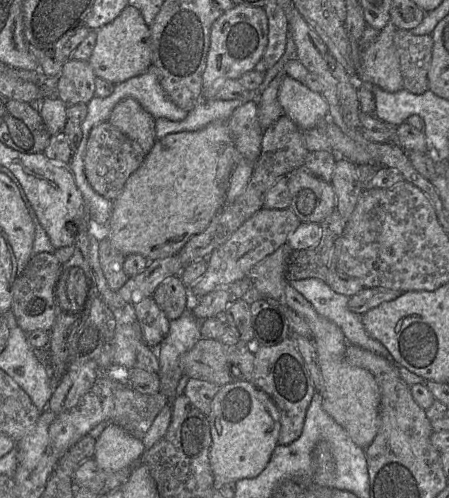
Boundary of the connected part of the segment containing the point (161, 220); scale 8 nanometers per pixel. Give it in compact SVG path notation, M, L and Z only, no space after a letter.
M227 121L211 123L198 131L168 134L156 140L122 192L112 201L111 216L102 232L124 256L140 254L152 261L177 255L185 243L203 232L224 208L231 173L240 158Z

